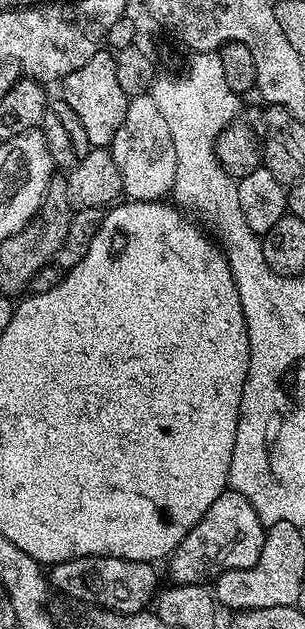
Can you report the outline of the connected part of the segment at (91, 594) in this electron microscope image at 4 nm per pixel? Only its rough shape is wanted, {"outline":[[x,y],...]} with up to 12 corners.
{"outline":[[148,560],[51,564],[48,584],[79,605],[141,612],[159,591]]}

